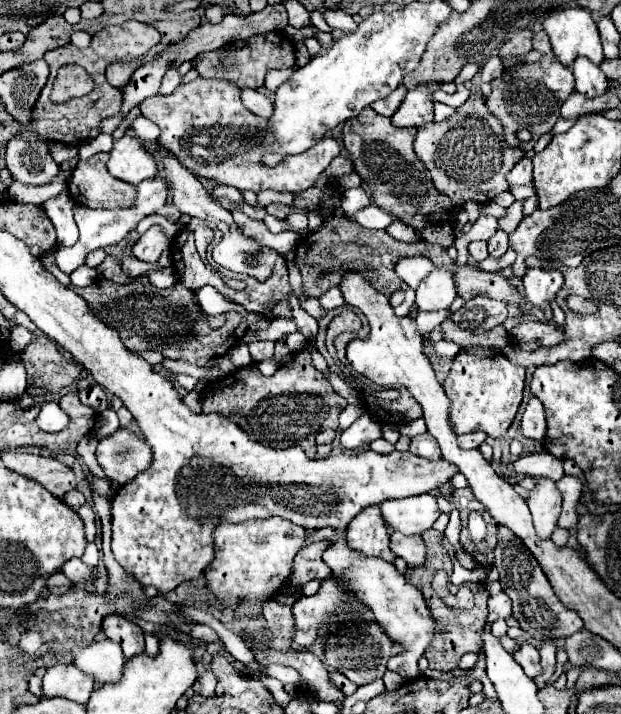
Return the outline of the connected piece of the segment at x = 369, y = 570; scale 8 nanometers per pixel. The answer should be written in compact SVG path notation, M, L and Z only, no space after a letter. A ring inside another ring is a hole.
M343 534L331 540L331 546L323 552L323 560L333 570L333 576L337 576L337 580L343 580L345 588L349 592L355 592L355 596L363 604L367 604L367 608L375 614L375 620L381 624L391 642L401 646L401 652L391 656L387 668L401 674L403 678L409 680L417 678L419 676L417 660L425 654L425 650L433 644L435 638L445 638L447 634L427 608L423 594L413 584L409 584L391 562L379 558L365 558L359 556L359 552L351 552Z

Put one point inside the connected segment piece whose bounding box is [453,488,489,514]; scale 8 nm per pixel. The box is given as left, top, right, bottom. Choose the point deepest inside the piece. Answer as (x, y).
(462, 498)

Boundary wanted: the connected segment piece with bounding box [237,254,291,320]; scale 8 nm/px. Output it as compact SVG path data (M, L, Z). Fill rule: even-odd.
M281 254L267 282L257 282L251 276L243 276L243 280L247 282L247 288L241 290L237 296L241 298L239 304L245 306L249 312L265 312L265 316L271 320L277 316L291 316L291 308L287 304L291 286L287 280L285 258Z

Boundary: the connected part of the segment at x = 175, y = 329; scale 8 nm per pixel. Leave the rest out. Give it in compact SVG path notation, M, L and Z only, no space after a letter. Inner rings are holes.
M139 276L129 284L115 284L111 280L99 278L87 288L77 288L73 284L69 288L89 304L99 320L105 320L107 326L119 332L123 344L131 352L159 350L167 354L165 358L205 366L211 358L225 356L229 348L237 346L241 342L241 338L237 336L243 336L243 332L247 330L245 320L237 312L227 312L225 324L221 328L211 328L207 322L207 314L195 302L195 292L191 292L185 284L175 284L167 290L161 290L155 288L147 276ZM235 330L237 336L233 336Z

